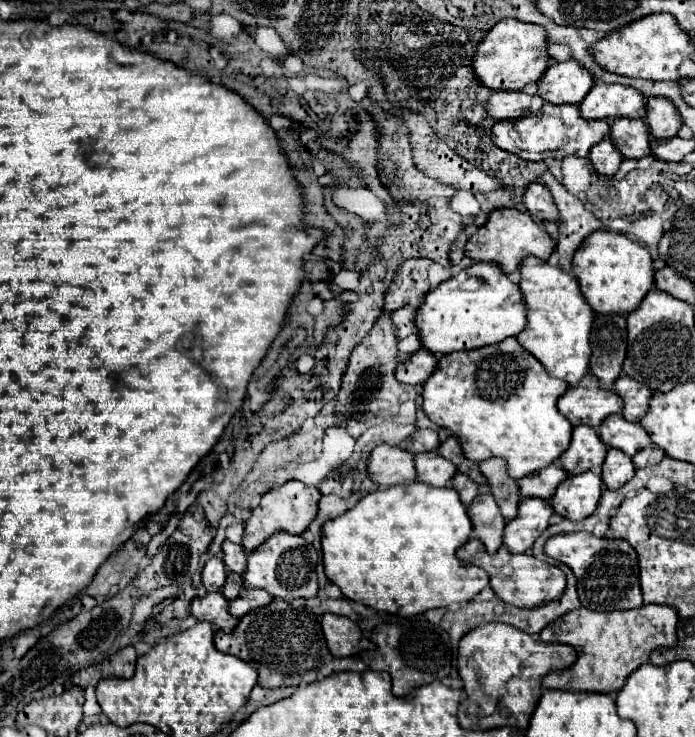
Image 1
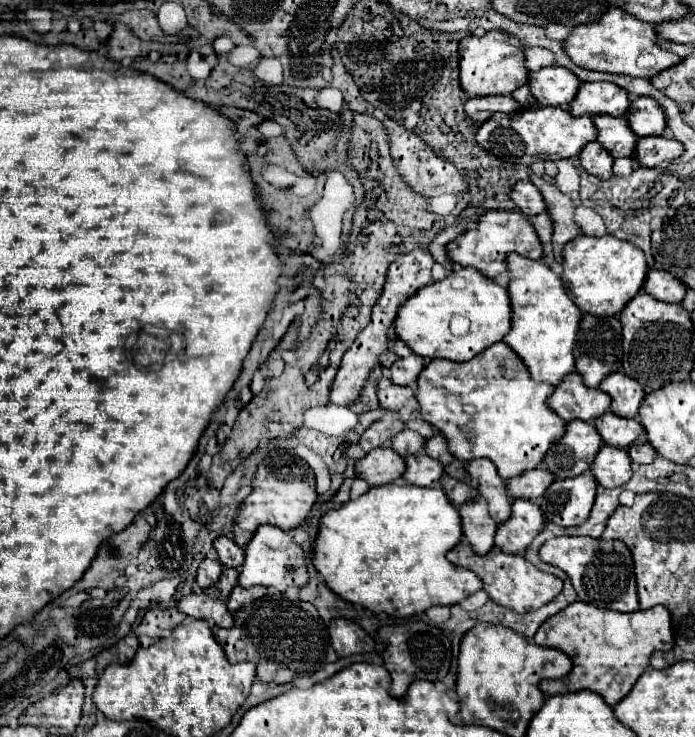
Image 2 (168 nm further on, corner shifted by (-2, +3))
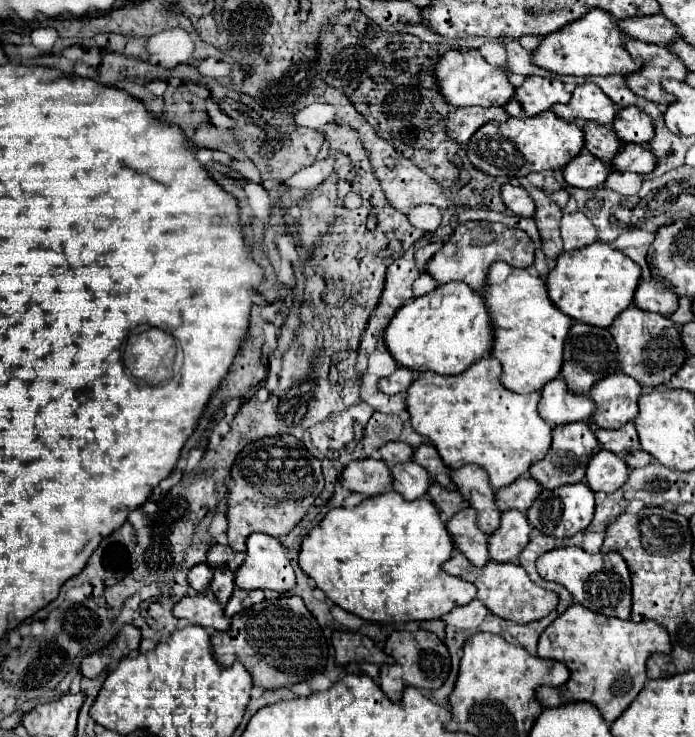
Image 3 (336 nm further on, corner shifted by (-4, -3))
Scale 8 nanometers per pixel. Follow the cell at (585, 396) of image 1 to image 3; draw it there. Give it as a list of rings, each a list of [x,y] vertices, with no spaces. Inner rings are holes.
[[[562,378],[548,382],[540,394],[542,400],[538,404],[538,412],[552,426],[564,426],[580,420],[588,422],[596,410],[596,404],[590,400],[590,396],[574,394],[568,390]]]

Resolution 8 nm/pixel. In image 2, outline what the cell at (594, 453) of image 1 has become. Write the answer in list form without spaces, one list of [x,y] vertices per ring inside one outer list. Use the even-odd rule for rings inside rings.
[[[570,420],[566,424],[564,436],[544,456],[542,466],[550,470],[558,480],[580,476],[590,470],[600,446],[602,438],[592,424]]]

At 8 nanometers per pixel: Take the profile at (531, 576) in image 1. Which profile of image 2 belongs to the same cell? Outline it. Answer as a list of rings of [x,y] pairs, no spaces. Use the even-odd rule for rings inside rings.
[[[458,542],[446,554],[446,558],[456,566],[472,570],[482,580],[482,584],[484,584],[482,588],[486,590],[486,594],[496,604],[500,604],[504,608],[510,608],[510,610],[514,610],[518,614],[538,610],[540,606],[548,604],[550,600],[554,600],[562,592],[562,580],[560,578],[556,578],[552,574],[546,574],[546,572],[540,572],[536,566],[526,562],[524,556],[504,554],[498,548],[492,548],[486,556],[478,556],[478,554],[474,554],[474,550],[472,550],[472,546],[468,542]]]

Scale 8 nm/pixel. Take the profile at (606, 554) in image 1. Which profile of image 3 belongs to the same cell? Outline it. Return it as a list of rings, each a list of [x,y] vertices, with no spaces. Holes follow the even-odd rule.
[[[566,546],[566,548],[554,548],[550,552],[544,552],[536,562],[538,574],[544,576],[544,580],[558,582],[568,588],[568,592],[574,596],[576,602],[590,608],[592,612],[614,616],[628,620],[632,612],[632,582],[630,572],[624,562],[624,558],[616,552],[598,552],[590,554],[584,548]]]

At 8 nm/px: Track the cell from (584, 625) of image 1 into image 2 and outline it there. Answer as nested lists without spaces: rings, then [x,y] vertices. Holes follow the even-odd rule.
[[[580,600],[570,604],[566,610],[560,610],[552,618],[548,618],[538,628],[534,642],[538,646],[562,650],[574,664],[566,678],[540,684],[540,690],[546,696],[590,690],[602,696],[608,706],[616,706],[632,690],[640,674],[648,668],[652,652],[656,650],[666,652],[674,646],[670,614],[662,606],[654,606],[644,612],[638,610],[632,614],[622,614],[596,608]]]

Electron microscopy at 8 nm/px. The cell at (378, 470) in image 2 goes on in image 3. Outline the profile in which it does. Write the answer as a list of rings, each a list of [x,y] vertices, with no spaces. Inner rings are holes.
[[[366,458],[362,462],[350,462],[340,476],[340,482],[350,492],[362,496],[376,496],[392,490],[392,472],[384,460]]]

